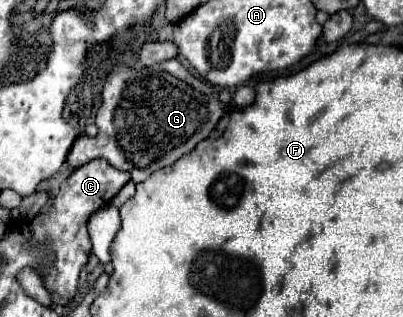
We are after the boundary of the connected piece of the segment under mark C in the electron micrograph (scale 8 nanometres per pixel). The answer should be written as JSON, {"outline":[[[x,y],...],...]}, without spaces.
{"outline":[[[94,159],[86,165],[76,167],[70,177],[62,183],[60,193],[54,199],[54,205],[48,213],[38,215],[32,219],[32,233],[38,243],[52,243],[56,263],[52,269],[48,269],[48,275],[44,275],[44,285],[50,293],[58,293],[60,297],[74,297],[78,289],[78,277],[80,269],[88,261],[90,253],[90,239],[86,231],[88,217],[98,211],[100,207],[108,205],[108,201],[130,181],[130,175],[126,171],[118,171],[112,165],[108,165],[102,159]]]}

